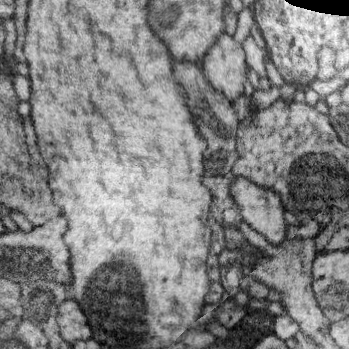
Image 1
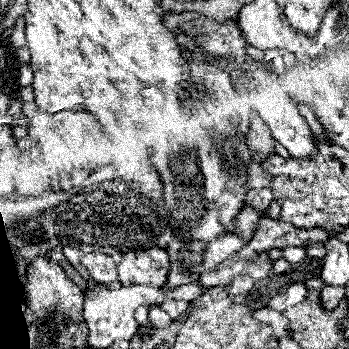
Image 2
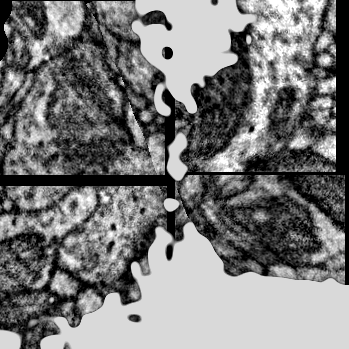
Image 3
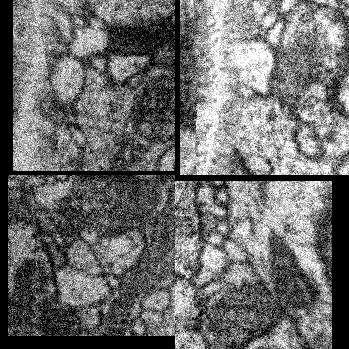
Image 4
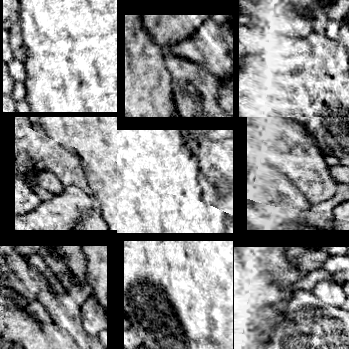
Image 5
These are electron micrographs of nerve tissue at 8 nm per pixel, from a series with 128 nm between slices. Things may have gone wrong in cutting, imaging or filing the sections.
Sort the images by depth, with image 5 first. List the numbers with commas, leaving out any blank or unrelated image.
5, 1, 2, 4, 3

